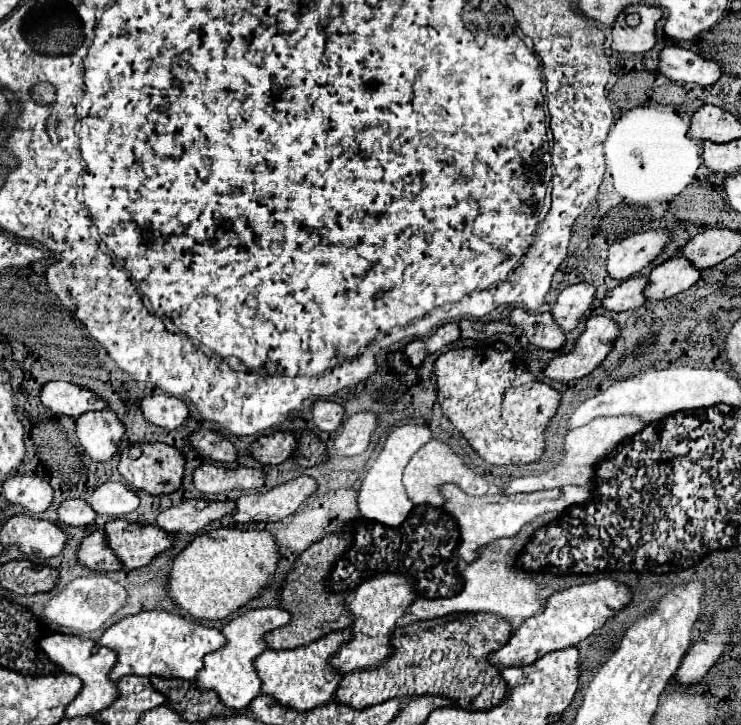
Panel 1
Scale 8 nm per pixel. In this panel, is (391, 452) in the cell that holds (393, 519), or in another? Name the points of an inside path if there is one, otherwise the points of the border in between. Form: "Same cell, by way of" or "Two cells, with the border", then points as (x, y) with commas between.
Same cell, by way of (388, 486)

